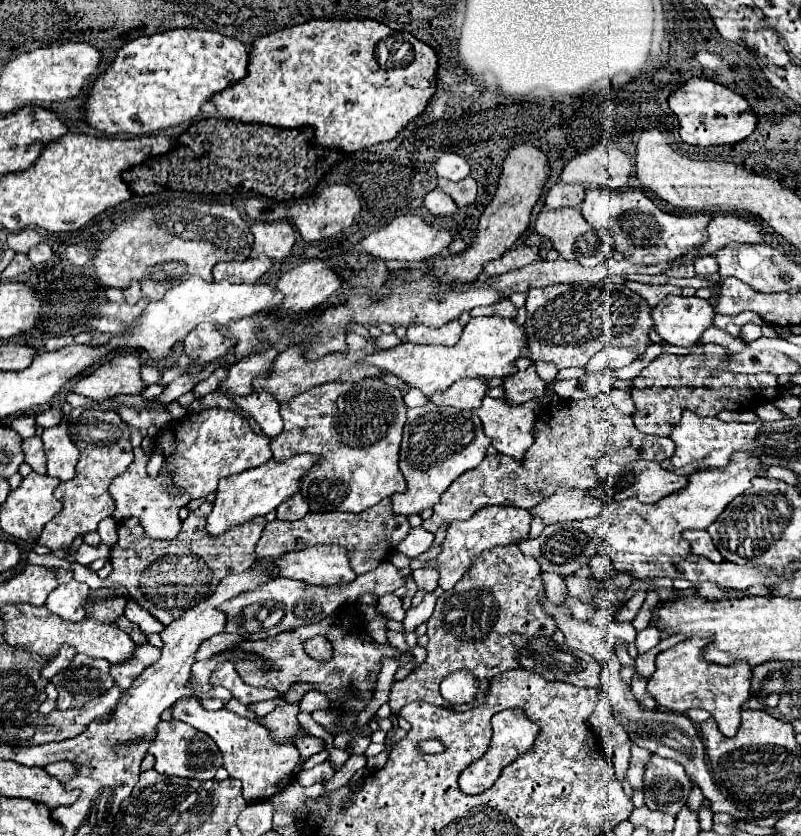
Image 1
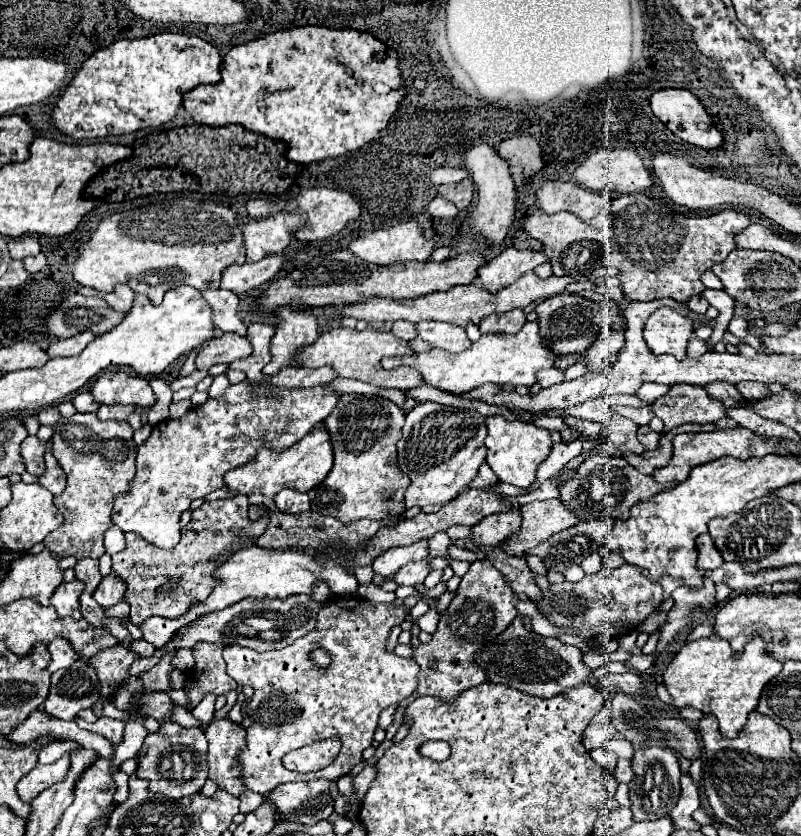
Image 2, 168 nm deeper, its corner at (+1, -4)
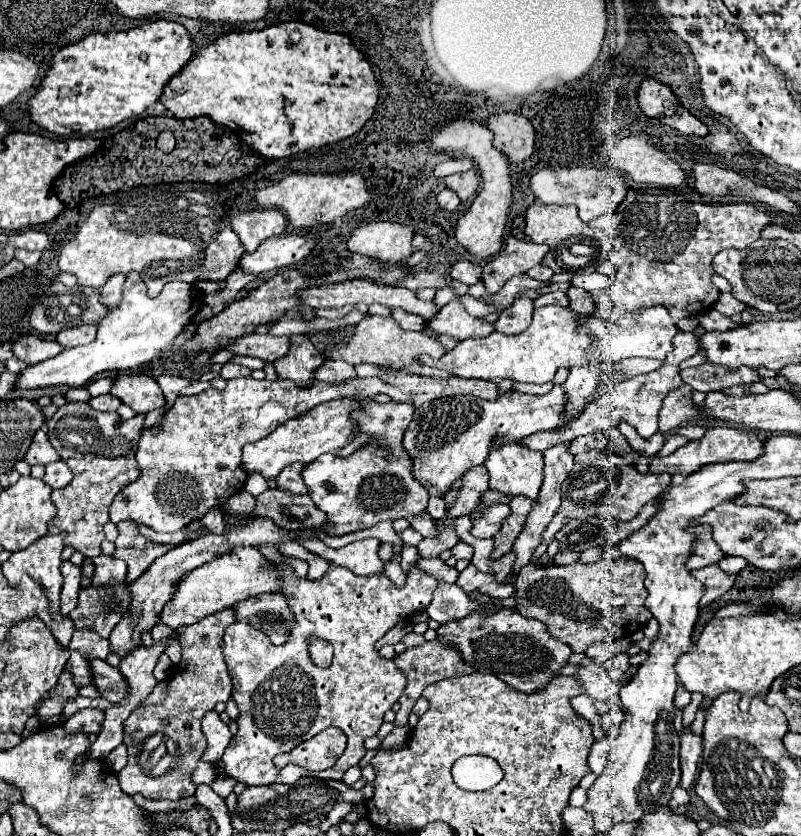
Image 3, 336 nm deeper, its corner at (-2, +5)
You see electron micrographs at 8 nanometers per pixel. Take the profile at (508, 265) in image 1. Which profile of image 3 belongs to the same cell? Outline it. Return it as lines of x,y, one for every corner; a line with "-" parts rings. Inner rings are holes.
509,237
503,251
483,267
483,283
487,287
487,293
497,293
507,279
527,273
531,267
539,265
547,251
547,245
535,245
531,241

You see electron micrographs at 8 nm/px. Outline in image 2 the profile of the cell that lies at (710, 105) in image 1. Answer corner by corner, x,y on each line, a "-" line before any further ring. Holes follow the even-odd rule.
668,88
668,90
654,92
652,98
650,98
650,106
652,106
652,112
668,126
668,130
672,134
676,134
678,138
682,138
684,142
694,144
694,146
704,148
704,150
720,148
724,144
724,134
716,128
714,116
704,108
704,104
690,90

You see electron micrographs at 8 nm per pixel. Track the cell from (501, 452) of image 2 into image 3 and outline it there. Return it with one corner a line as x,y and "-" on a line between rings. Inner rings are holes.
505,443
491,449
485,467
491,477
491,491
537,499
543,483
543,453
529,451
519,443

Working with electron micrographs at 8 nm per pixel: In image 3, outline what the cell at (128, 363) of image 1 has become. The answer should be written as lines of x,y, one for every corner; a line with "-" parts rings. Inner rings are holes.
119,375
111,387
111,395
129,405
137,415
165,405
159,383
149,375

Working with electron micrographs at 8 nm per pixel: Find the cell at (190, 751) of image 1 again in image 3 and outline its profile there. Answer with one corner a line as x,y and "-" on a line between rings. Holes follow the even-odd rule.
233,609
217,611
203,621
181,627
177,631
181,645
181,663
185,667
173,667
167,677
167,697
161,703
135,709
125,723
123,743
129,751
127,765
117,773
121,791
127,795
141,793
145,799
183,799
195,793
191,773
201,761
205,751
205,737
201,731
201,719
217,703
231,699
232,681
223,661
223,633
235,621

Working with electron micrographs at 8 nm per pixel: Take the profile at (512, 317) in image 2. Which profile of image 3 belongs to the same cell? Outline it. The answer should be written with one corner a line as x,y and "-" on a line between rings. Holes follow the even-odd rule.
519,297
509,309
505,309
499,319
495,321
495,329
507,335
523,333
531,325
533,315
533,301
527,297

